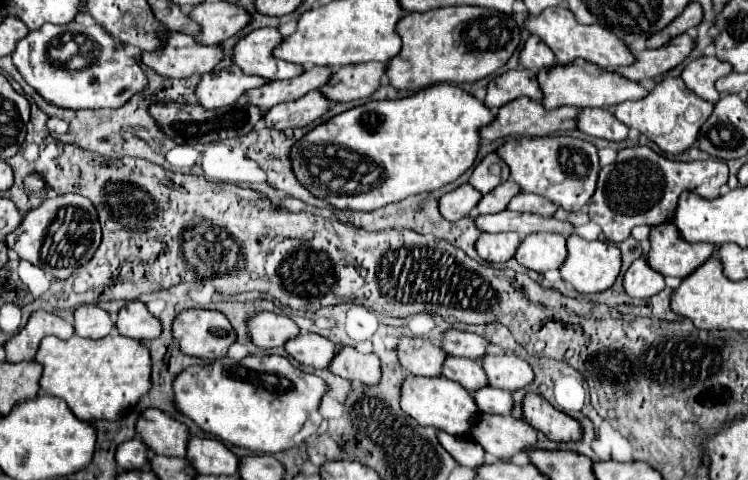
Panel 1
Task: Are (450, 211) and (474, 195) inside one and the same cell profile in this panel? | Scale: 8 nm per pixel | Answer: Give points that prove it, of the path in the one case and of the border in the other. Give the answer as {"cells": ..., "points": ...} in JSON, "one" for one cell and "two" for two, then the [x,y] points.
{"cells":"one","points":[[462,206]]}

